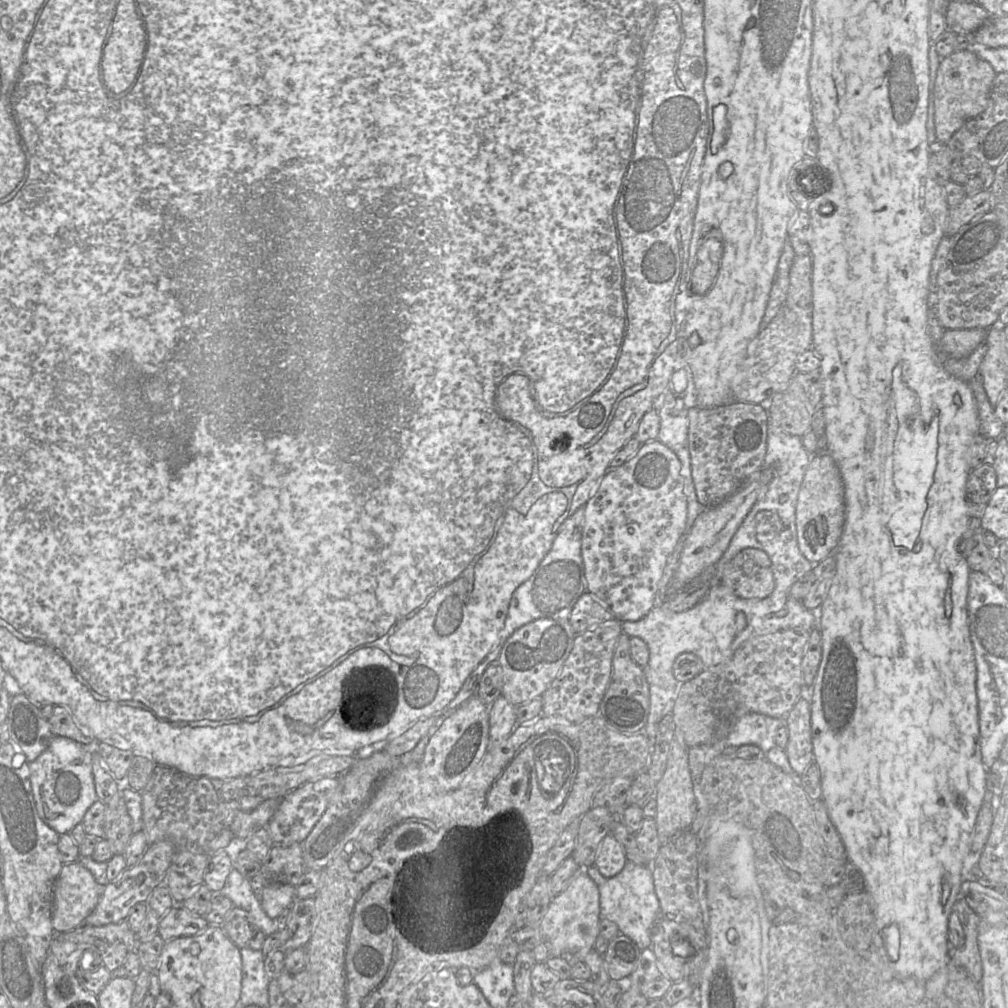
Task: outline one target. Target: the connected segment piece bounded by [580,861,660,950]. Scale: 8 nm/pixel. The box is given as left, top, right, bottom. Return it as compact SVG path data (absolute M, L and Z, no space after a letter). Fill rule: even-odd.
M627 861L622 871L611 878L603 877L595 865L580 870L585 870L598 886L600 919L609 919L616 923L620 934L629 937L640 950L651 948L652 929L660 918L660 905L650 864L637 865Z

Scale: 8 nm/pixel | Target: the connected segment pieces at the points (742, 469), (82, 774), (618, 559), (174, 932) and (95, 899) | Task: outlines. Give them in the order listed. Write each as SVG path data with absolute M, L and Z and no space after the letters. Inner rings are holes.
M733 401L715 408L688 410L688 447L696 495L703 508L714 507L740 489L761 467L767 446L765 404Z
M54 736L46 750L29 763L30 782L40 818L59 835L70 833L98 800L92 774L93 749L72 739Z
M658 439L641 444L637 452L624 464L615 469L609 469L602 479L597 491L585 505L584 529L581 544L581 555L584 564L586 578L586 591L590 592L601 603L603 603L620 622L637 621L645 617L657 604L657 588L668 557L674 551L680 540L687 518L687 500L685 496L685 485L681 474L681 464L675 453Z
M174 905L160 918L158 935L165 942L180 937L194 936L209 926L202 916L193 916L181 905Z
M79 861L64 864L53 891L52 927L55 933L80 926L98 904L101 890Z

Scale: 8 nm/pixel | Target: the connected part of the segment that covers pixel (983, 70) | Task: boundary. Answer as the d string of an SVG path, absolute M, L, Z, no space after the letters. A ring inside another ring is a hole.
M968 49L955 51L941 59L935 84L935 129L938 141L948 143L969 119L987 108L996 75L987 61Z

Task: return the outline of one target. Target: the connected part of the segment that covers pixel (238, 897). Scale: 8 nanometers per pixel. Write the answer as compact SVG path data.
M233 868L224 887L214 894L227 897L234 907L247 911L252 917L256 927L266 936L278 930L276 919L270 918L263 910L259 897L257 897L250 884L250 880Z

